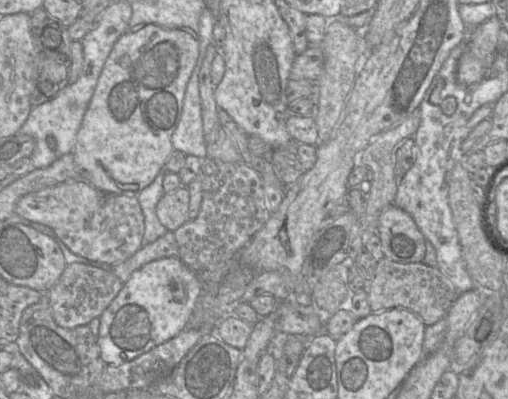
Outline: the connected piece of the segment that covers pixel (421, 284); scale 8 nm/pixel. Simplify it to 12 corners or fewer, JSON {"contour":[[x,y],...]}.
{"contour":[[386,257],[367,281],[372,312],[403,307],[425,326],[457,298],[438,268]]}

